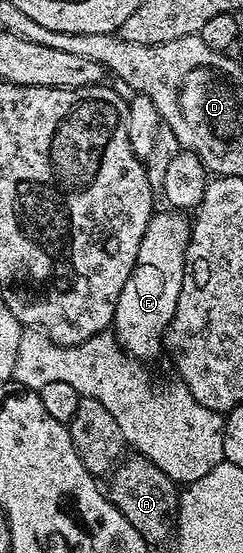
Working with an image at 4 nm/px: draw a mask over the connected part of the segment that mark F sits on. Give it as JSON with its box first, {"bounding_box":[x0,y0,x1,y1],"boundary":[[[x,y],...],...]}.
{"bounding_box":[111,211,191,363],"boundary":[[[181,211],[154,212],[153,218],[147,223],[147,231],[143,231],[143,239],[139,239],[139,255],[137,265],[131,271],[127,283],[123,283],[123,291],[119,291],[119,299],[115,307],[115,315],[111,326],[118,343],[131,357],[149,363],[152,357],[163,353],[163,338],[169,329],[171,319],[175,315],[175,307],[179,299],[179,291],[183,287],[185,274],[185,252],[189,250],[189,234],[191,221]]]}

